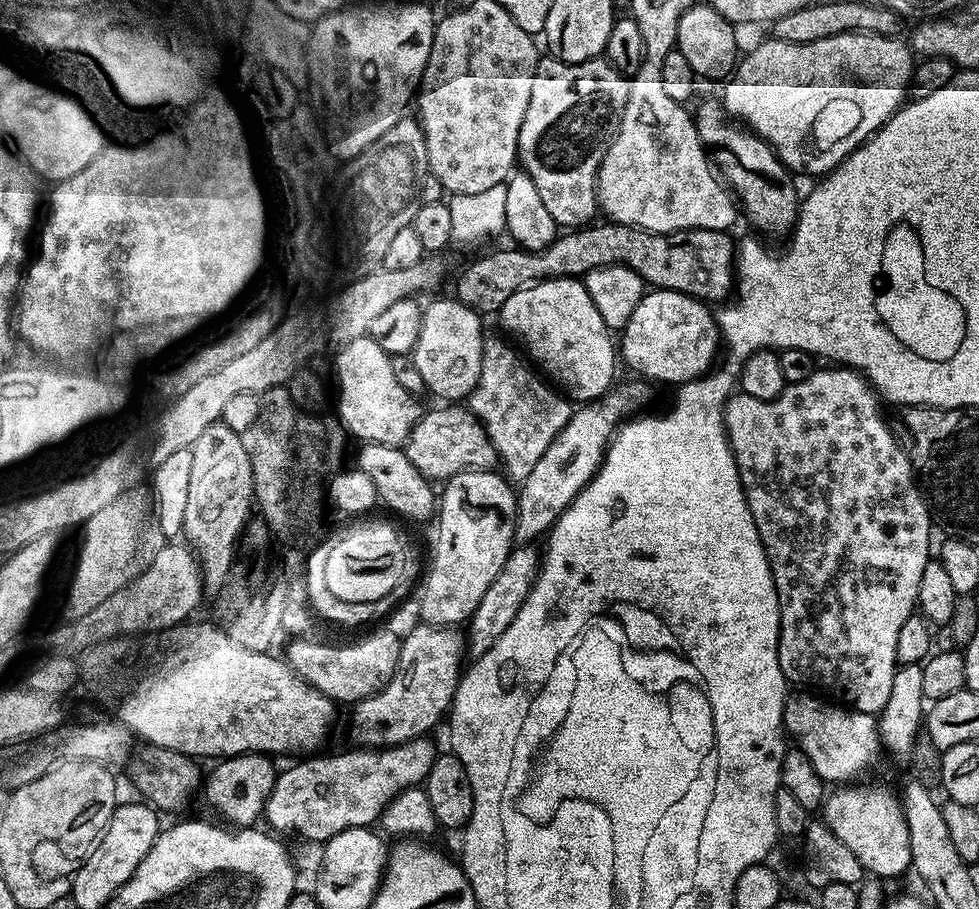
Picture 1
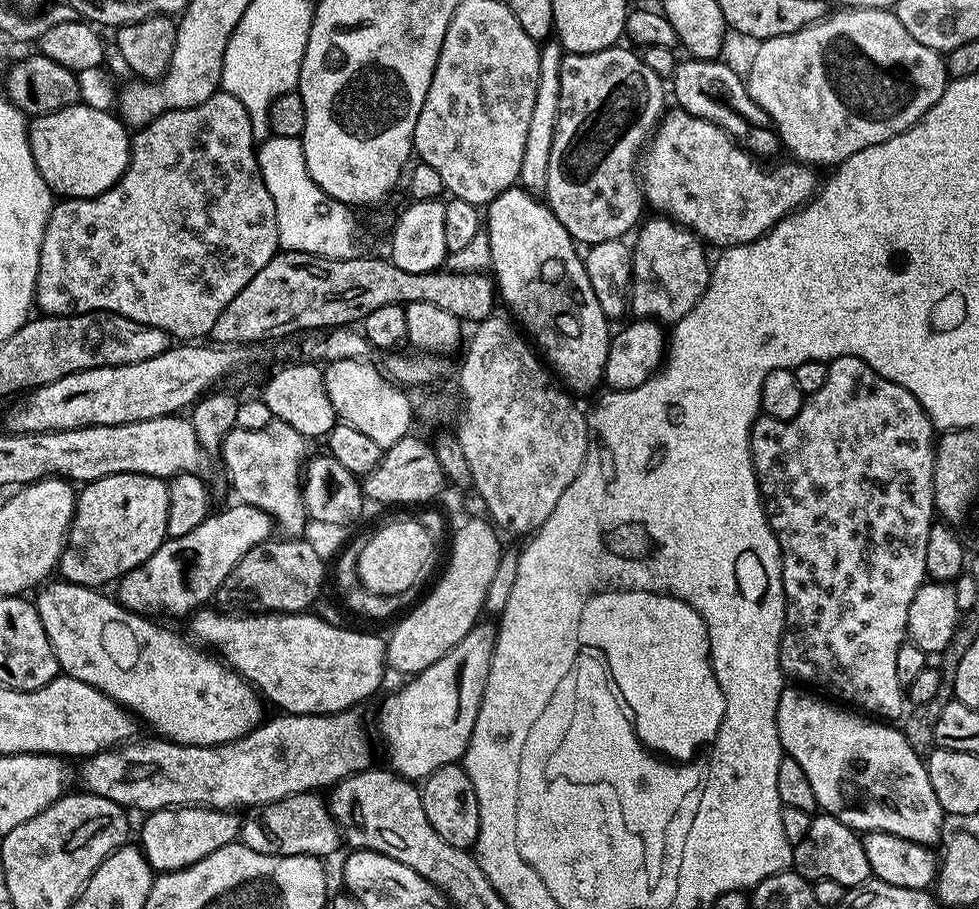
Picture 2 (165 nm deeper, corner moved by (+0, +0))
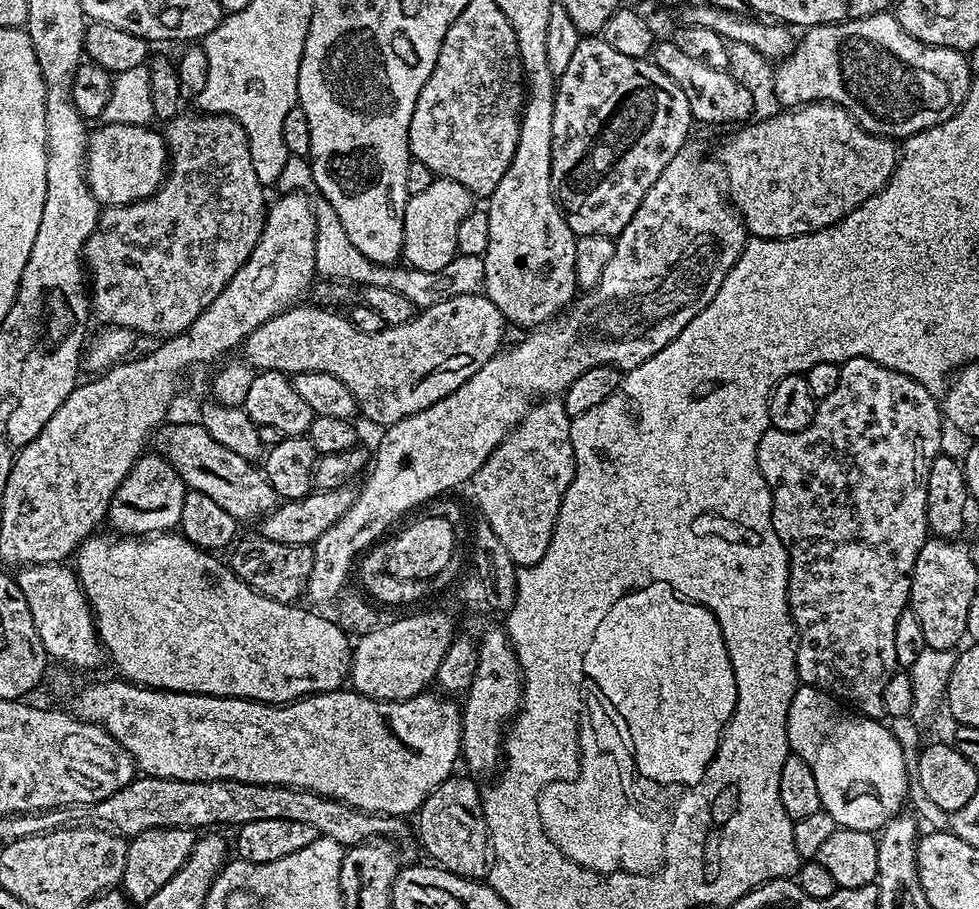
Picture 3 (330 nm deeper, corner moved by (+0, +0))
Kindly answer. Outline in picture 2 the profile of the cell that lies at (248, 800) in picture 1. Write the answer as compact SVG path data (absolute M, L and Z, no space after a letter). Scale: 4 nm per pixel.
M163 808L147 813L143 820L138 847L156 874L189 868L206 854L237 843L242 823L235 811L223 808Z

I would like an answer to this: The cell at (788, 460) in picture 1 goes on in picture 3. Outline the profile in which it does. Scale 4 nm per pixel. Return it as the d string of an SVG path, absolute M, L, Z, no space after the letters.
M859 356L845 360L840 365L838 387L817 403L814 418L806 430L783 432L770 426L762 434L762 442L758 446L758 470L772 491L774 530L781 545L788 551L788 609L796 624L796 679L800 684L822 690L827 696L835 696L837 701L845 705L853 704L856 707L853 709L869 720L885 719L882 692L898 668L894 654L894 630L898 626L898 618L910 604L912 571L918 550L922 550L925 540L930 536L926 522L926 478L930 478L930 462L934 462L934 458L942 452L940 424L941 405L937 397L928 393L926 386L906 374L898 374L870 358Z

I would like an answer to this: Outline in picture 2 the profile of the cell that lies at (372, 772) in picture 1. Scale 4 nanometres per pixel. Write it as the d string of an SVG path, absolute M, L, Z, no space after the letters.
M315 791L287 796L278 802L261 804L259 808L249 811L240 825L239 839L250 850L258 850L258 854L271 856L328 858L342 844L340 829L328 813L325 797Z

